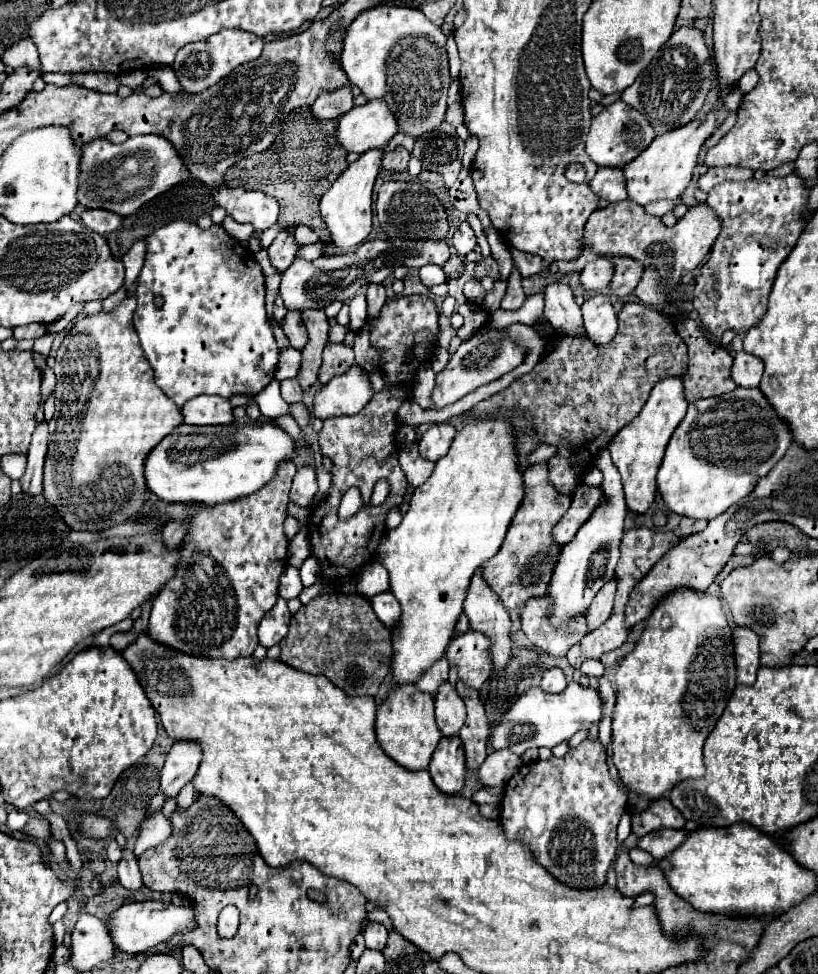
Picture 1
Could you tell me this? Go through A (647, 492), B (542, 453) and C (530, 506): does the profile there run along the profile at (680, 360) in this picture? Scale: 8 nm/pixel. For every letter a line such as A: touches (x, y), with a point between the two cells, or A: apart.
A: touches (643, 405)
B: touches (555, 446)
C: touches (552, 482)

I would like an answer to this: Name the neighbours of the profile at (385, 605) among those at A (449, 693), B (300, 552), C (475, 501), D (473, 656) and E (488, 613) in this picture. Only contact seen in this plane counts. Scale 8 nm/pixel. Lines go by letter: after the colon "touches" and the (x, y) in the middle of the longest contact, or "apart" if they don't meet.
A: apart
B: apart
C: touches (400, 607)
D: apart
E: apart

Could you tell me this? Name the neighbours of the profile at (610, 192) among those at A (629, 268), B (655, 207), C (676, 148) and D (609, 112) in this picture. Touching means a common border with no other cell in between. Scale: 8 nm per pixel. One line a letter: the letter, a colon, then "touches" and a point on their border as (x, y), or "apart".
A: apart
B: apart
C: touches (625, 182)
D: touches (610, 166)

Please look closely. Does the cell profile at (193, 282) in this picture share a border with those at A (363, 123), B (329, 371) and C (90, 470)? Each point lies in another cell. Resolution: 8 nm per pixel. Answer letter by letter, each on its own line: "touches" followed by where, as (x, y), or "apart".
A: apart
B: apart
C: touches (147, 359)

